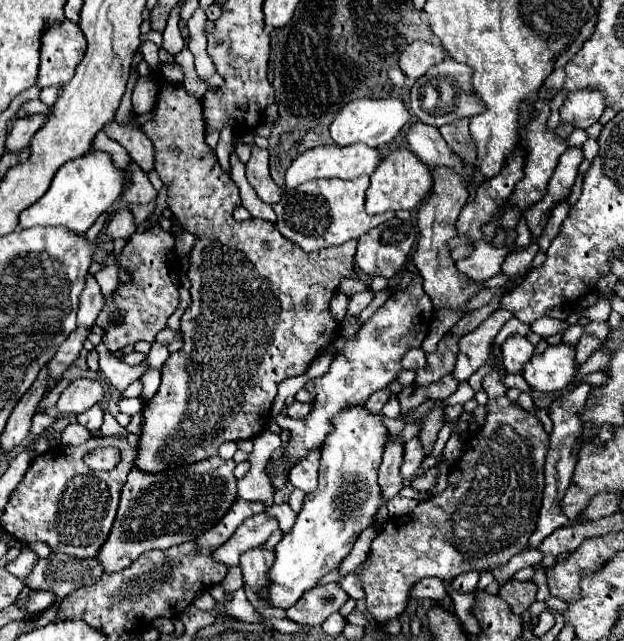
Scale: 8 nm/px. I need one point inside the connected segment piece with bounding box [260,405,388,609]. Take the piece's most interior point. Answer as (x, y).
(333, 516)

